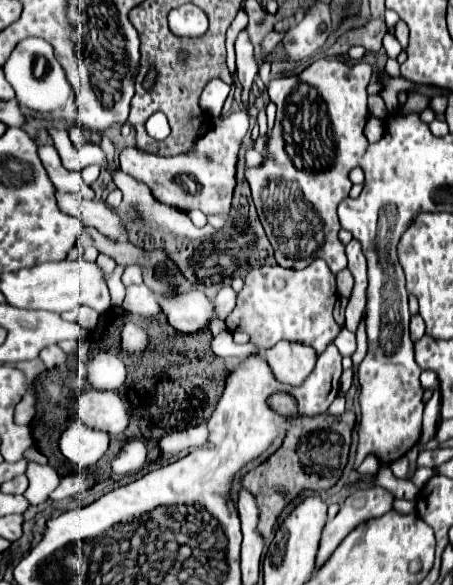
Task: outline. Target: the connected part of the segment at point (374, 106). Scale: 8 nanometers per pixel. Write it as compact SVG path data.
M369 95L368 96L368 109L373 116L377 118L383 118L387 114L387 108L383 99L379 95Z

